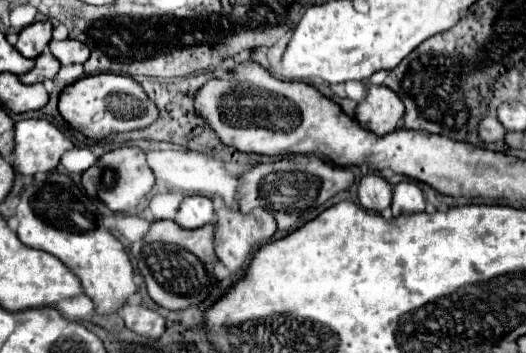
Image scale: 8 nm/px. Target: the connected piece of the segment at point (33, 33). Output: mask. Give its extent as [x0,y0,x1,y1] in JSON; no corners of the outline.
[16,22,52,58]

